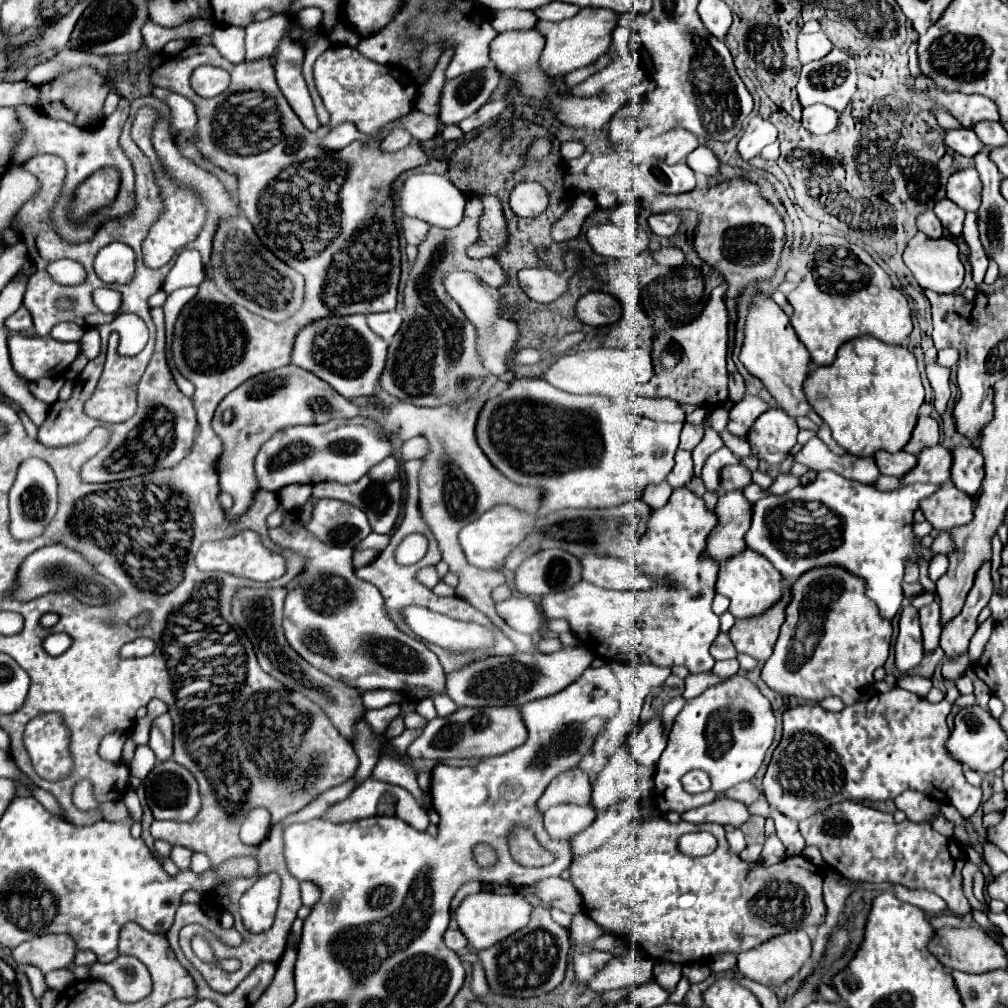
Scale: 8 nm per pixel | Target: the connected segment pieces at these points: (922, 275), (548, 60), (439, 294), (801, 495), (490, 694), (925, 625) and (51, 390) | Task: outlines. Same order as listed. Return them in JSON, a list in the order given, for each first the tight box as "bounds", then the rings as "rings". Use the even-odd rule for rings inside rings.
[{"bounds":[904,232,964,294],"rings":[[[918,232],[904,250],[904,264],[910,268],[916,282],[924,290],[932,290],[940,294],[954,294],[962,286],[962,280],[964,280],[964,266],[958,256],[958,246],[950,236],[942,236],[934,240]]]},{"bounds":[536,8,618,78],"rings":[[[582,8],[576,16],[560,22],[538,22],[536,30],[546,38],[546,48],[540,58],[540,66],[550,78],[566,76],[578,68],[594,64],[598,58],[608,54],[612,44],[612,32],[618,26],[616,12],[608,8]],[[556,42],[556,46],[548,44]]]},{"bounds":[380,198,506,406],"rings":[[[470,198],[464,210],[464,218],[458,226],[446,230],[430,226],[428,236],[418,246],[418,258],[410,272],[404,290],[404,312],[406,320],[388,346],[386,368],[380,376],[380,386],[402,402],[416,406],[440,406],[448,402],[464,402],[478,392],[488,370],[476,358],[476,330],[464,316],[458,304],[446,294],[440,278],[446,272],[466,270],[482,276],[488,286],[502,286],[506,282],[504,270],[494,258],[472,260],[466,256],[466,246],[478,238],[480,200]]]},{"bounds":[746,470,938,620],"rings":[[[824,470],[824,472],[818,472],[816,480],[810,484],[800,484],[782,496],[770,496],[770,498],[758,500],[754,504],[752,526],[746,532],[746,544],[752,550],[764,554],[772,562],[772,566],[788,580],[796,580],[812,568],[840,566],[848,570],[850,574],[864,580],[866,596],[878,604],[880,616],[886,620],[892,620],[902,602],[900,582],[904,574],[904,562],[906,560],[916,562],[918,554],[924,556],[928,562],[932,560],[930,550],[922,548],[922,544],[914,540],[912,514],[918,508],[918,502],[930,496],[936,488],[938,486],[934,484],[912,484],[912,486],[902,486],[898,490],[880,492],[868,484],[860,484],[832,470]]]},{"bounds":[446,646,596,706],"rings":[[[586,646],[566,648],[554,654],[514,652],[508,656],[488,656],[464,664],[448,674],[446,694],[458,706],[522,706],[526,702],[552,696],[584,674],[596,656]]]},{"bounds":[920,602,940,652],"rings":[[[932,602],[924,608],[920,608],[920,624],[922,624],[922,636],[924,636],[924,650],[930,652],[940,642],[940,606],[938,602]]]},{"bounds":[30,378,64,404],"rings":[[[42,378],[40,382],[30,382],[30,392],[46,404],[54,404],[58,400],[58,390],[62,388],[62,384],[64,384],[64,378],[60,380]]]}]

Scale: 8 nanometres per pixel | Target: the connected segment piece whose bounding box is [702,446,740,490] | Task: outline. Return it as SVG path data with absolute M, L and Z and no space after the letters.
M724 446L720 450L716 450L714 454L708 456L704 468L702 468L702 480L706 484L708 490L714 490L714 488L720 488L718 484L718 474L720 474L720 468L726 466L726 464L738 464L740 460Z

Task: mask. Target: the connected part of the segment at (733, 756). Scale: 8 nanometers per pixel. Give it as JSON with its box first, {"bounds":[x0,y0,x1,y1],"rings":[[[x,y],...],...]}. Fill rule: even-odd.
{"bounds":[650,674,776,812],"rings":[[[734,674],[726,682],[708,688],[700,696],[688,700],[676,716],[668,734],[668,746],[662,752],[650,800],[656,812],[686,812],[690,808],[710,802],[718,788],[732,788],[738,782],[752,780],[764,762],[766,750],[772,746],[776,718],[770,700],[742,674]],[[690,770],[702,770],[710,776],[712,788],[702,794],[688,794],[680,782]]]}

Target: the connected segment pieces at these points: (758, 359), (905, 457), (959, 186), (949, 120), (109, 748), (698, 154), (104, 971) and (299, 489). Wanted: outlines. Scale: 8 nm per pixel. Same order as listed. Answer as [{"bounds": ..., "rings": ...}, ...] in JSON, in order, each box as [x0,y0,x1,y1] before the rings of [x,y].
[{"bounds":[738,292,810,418],"rings":[[[756,292],[752,296],[744,322],[744,342],[738,358],[746,370],[766,386],[766,390],[772,394],[776,404],[786,410],[786,414],[796,418],[810,412],[810,404],[802,390],[802,382],[810,372],[810,354],[798,340],[784,310],[768,294]]]},{"bounds":[874,450,916,476],"rings":[[[880,450],[874,454],[874,462],[884,476],[902,476],[912,466],[916,466],[916,458],[908,452],[886,452]]]},{"bounds":[946,170,980,212],"rings":[[[976,170],[954,172],[946,184],[946,196],[966,212],[976,212],[980,206],[980,178]]]},{"bounds":[933,106,959,129],"rings":[[[936,106],[933,112],[938,124],[944,129],[959,128],[959,122],[945,109]]]},{"bounds":[98,732,126,762],"rings":[[[122,732],[108,734],[108,736],[102,740],[98,754],[100,754],[104,760],[108,760],[108,762],[118,762],[118,760],[120,760],[122,746],[124,746],[124,740],[126,740],[126,734],[122,734]]]},{"bounds":[688,146,720,176],"rings":[[[698,146],[696,152],[692,152],[688,156],[688,166],[694,172],[702,172],[704,176],[720,176],[720,166],[718,166],[718,158],[714,156],[714,152],[706,146]]]},{"bounds":[90,956,152,1002],"rings":[[[118,956],[116,960],[90,966],[90,978],[106,982],[120,1002],[138,1002],[152,990],[148,968],[134,956]]]},{"bounds":[278,484,312,512],"rings":[[[292,484],[292,486],[284,486],[282,490],[278,490],[278,500],[288,512],[296,512],[312,498],[310,492],[312,492],[310,484],[304,484],[304,486]]]}]

